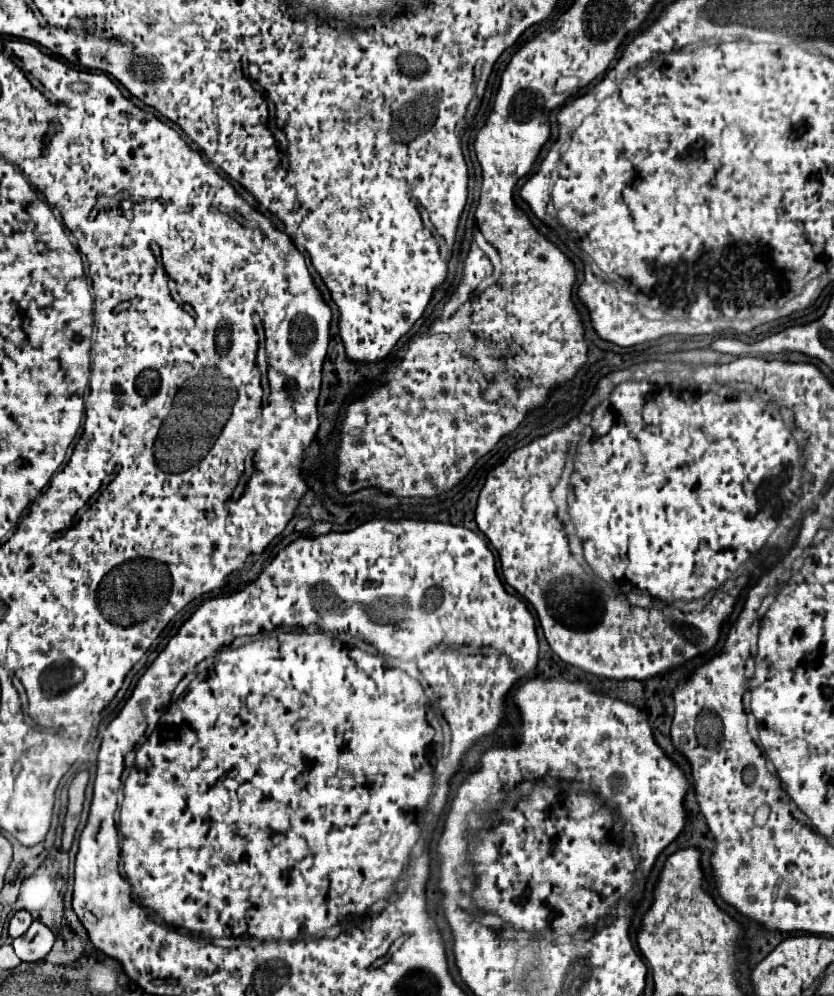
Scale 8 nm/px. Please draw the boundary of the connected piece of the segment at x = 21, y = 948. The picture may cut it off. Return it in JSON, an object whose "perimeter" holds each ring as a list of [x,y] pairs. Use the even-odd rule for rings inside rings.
{"perimeter":[[[33,921],[29,931],[13,941],[13,949],[21,961],[39,961],[43,959],[55,943],[55,935],[49,927],[39,921]]]}

